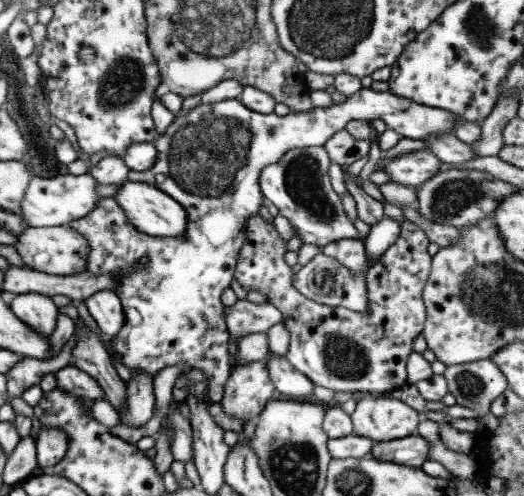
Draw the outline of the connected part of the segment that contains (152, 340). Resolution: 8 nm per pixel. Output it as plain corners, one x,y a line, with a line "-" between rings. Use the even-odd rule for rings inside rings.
362,88
346,96
346,99
330,107
312,107
304,113
290,112
278,116
256,113
244,107
238,98
226,99
214,104
198,104
185,114
174,114
172,123
168,124
164,134
152,142
155,161
152,167
144,171
130,170
128,180
142,182
167,193
176,203
182,205
186,213
186,228
180,236
160,237
145,235
130,225
118,207
113,196
98,200
97,207
92,208
84,217
69,221
66,225
74,228
88,243
88,254
84,269
88,273
110,273
116,277
116,286
112,291
120,300
124,312
124,323
120,331
110,339
110,349
114,356
131,371
144,371
154,376
165,367
178,362
187,362
191,369
200,370
208,378
210,403
218,403
223,395
225,380
231,372
228,362
227,340
229,338
224,321
223,305
220,301
222,290
232,281
236,253
244,245
244,225
248,217
258,213
262,203
262,192
258,187
260,171
280,160
284,153
304,147
320,147
336,131
341,130
347,121
381,119
384,125
396,131
402,138
420,139
424,136
436,136
440,132
452,133
452,126
461,119
445,109
430,108
416,104
412,100
394,95
388,90
376,91
-
147,260
146,268
131,270
136,261

